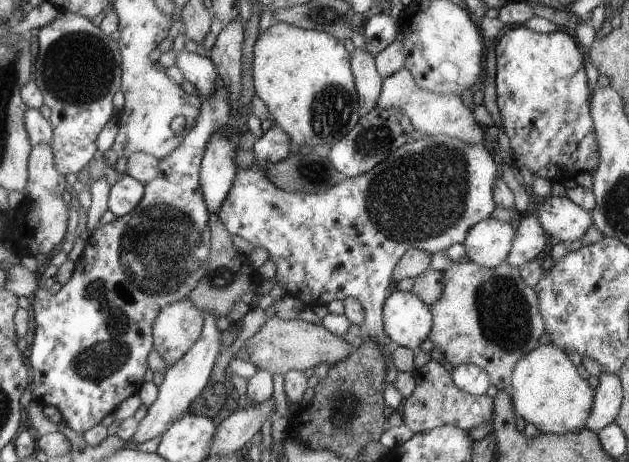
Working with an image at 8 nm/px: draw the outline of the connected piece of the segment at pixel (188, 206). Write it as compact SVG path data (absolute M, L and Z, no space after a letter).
M216 77L212 93L199 100L199 116L192 131L188 131L174 152L158 160L158 173L144 185L139 203L126 215L91 231L70 279L57 293L49 293L41 282L30 296L34 335L28 355L32 373L32 385L28 389L34 401L56 407L62 421L79 434L100 424L102 417L138 391L146 371L146 355L150 349L155 349L150 323L154 323L164 305L186 298L207 275L211 249L210 211L199 185L199 168L212 133L229 123L231 105L228 105L230 99L222 77Z

